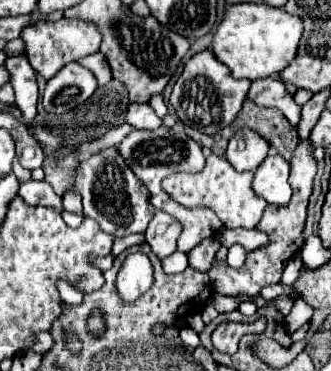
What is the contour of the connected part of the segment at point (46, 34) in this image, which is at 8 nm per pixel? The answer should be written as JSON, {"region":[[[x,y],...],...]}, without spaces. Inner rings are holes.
{"region":[[[66,17],[56,23],[50,23],[50,21],[34,23],[32,27],[26,27],[20,37],[26,41],[26,57],[28,57],[30,65],[44,79],[52,79],[68,63],[94,55],[100,49],[100,41],[102,41],[102,35],[92,21],[66,19]]]}

